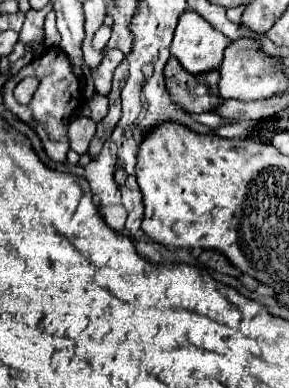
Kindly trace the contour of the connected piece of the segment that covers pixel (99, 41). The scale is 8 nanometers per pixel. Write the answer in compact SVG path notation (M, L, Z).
M101 25L101 29L99 29L99 31L95 33L95 37L93 37L93 47L95 47L97 51L101 51L101 49L107 45L109 37L111 37L111 29L105 27L105 25Z

